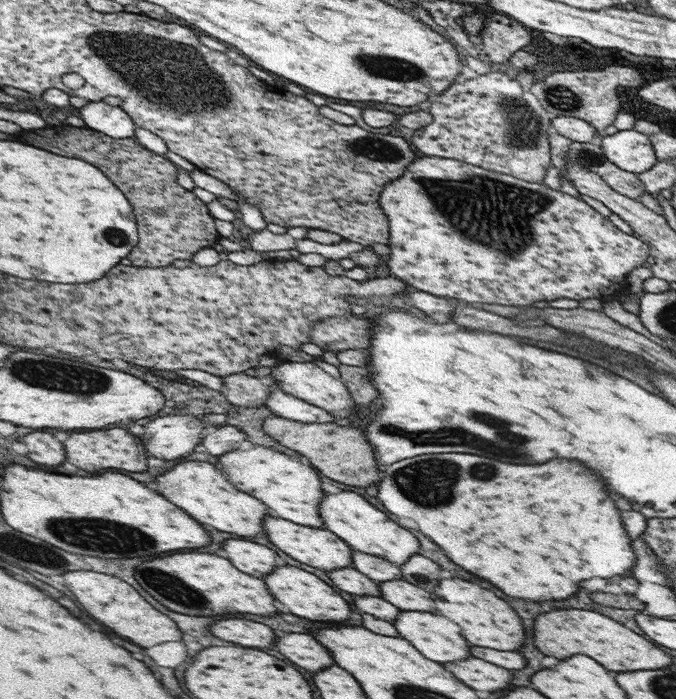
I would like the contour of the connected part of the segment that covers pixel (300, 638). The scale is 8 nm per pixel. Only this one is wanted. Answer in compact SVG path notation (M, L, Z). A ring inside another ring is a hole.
M288 634L280 636L274 646L284 658L294 662L296 666L310 670L310 672L320 672L322 668L334 664L330 654L326 652L324 646L320 646L312 636L308 634Z

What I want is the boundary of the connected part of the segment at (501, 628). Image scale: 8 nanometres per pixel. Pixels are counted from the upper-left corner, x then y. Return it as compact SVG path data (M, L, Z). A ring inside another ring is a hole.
M460 578L440 580L440 584L432 590L432 600L436 604L436 614L442 614L448 620L456 622L462 628L462 636L474 646L494 650L516 650L524 642L526 634L518 614L504 600L494 596L494 592L480 588L478 584Z

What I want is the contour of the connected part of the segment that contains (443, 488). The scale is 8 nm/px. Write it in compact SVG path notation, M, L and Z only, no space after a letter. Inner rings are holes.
M454 452L421 454L382 470L386 476L378 482L377 497L387 510L402 518L412 518L420 532L438 544L452 562L488 580L512 598L534 602L564 600L578 592L582 580L621 576L638 560L619 510L608 498L604 484L578 462L552 460L526 466L496 462L494 478L494 460Z

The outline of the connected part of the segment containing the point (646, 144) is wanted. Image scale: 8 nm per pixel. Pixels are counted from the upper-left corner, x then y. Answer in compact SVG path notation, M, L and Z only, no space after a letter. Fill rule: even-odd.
M635 129L600 137L597 143L610 162L634 174L650 170L658 161L649 136Z

